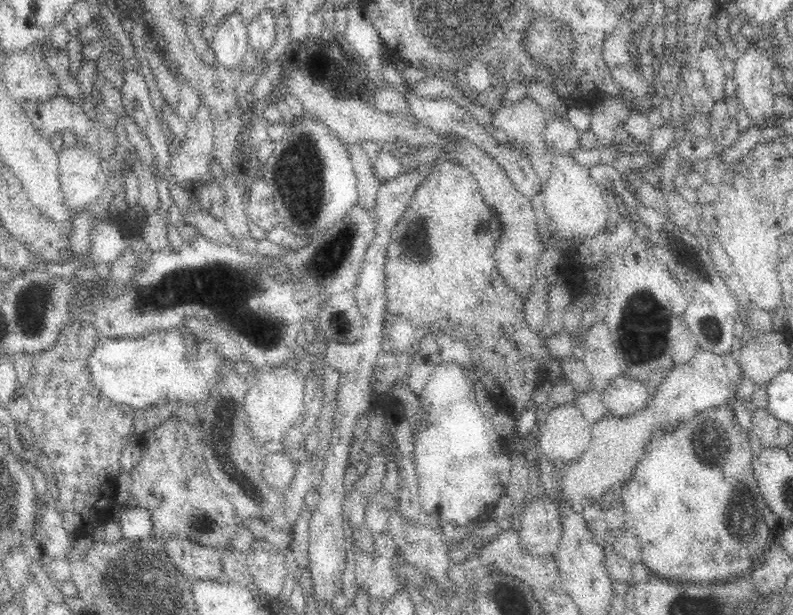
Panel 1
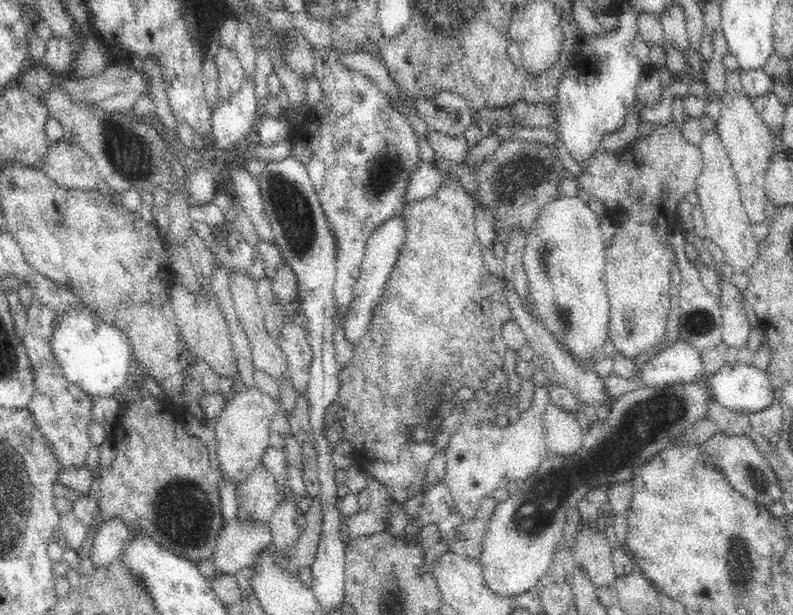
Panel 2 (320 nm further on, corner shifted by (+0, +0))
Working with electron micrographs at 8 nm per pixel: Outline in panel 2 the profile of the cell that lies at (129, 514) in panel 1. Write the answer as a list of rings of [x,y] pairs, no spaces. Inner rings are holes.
[[[116,517],[108,519],[99,527],[90,550],[92,564],[109,565],[124,552],[124,548],[133,540],[131,528]]]

